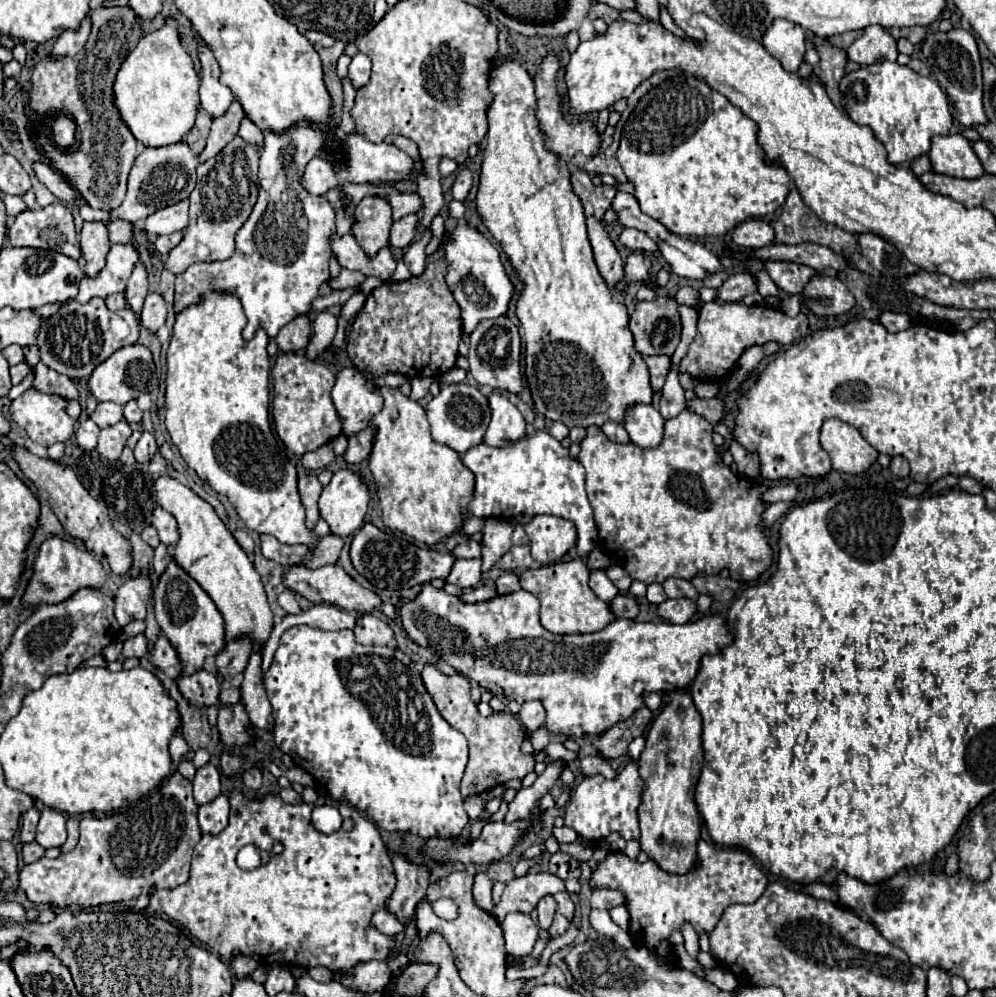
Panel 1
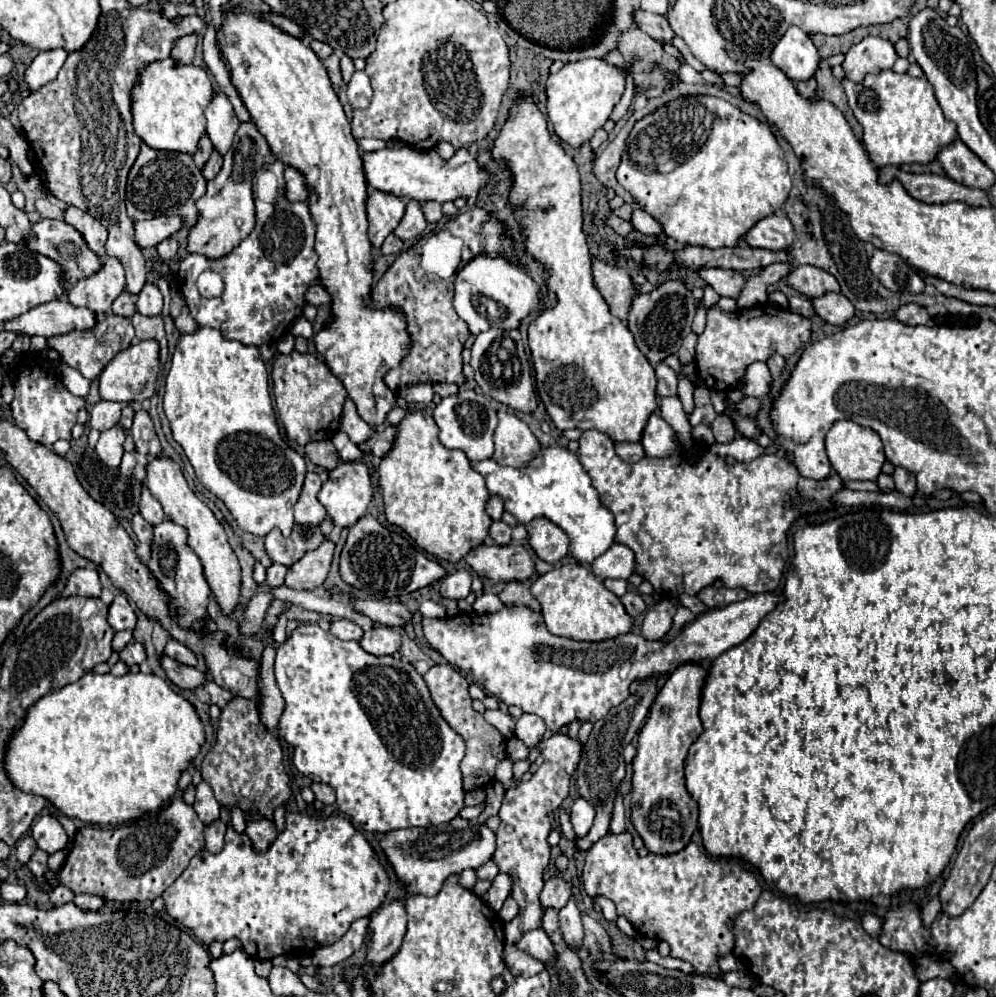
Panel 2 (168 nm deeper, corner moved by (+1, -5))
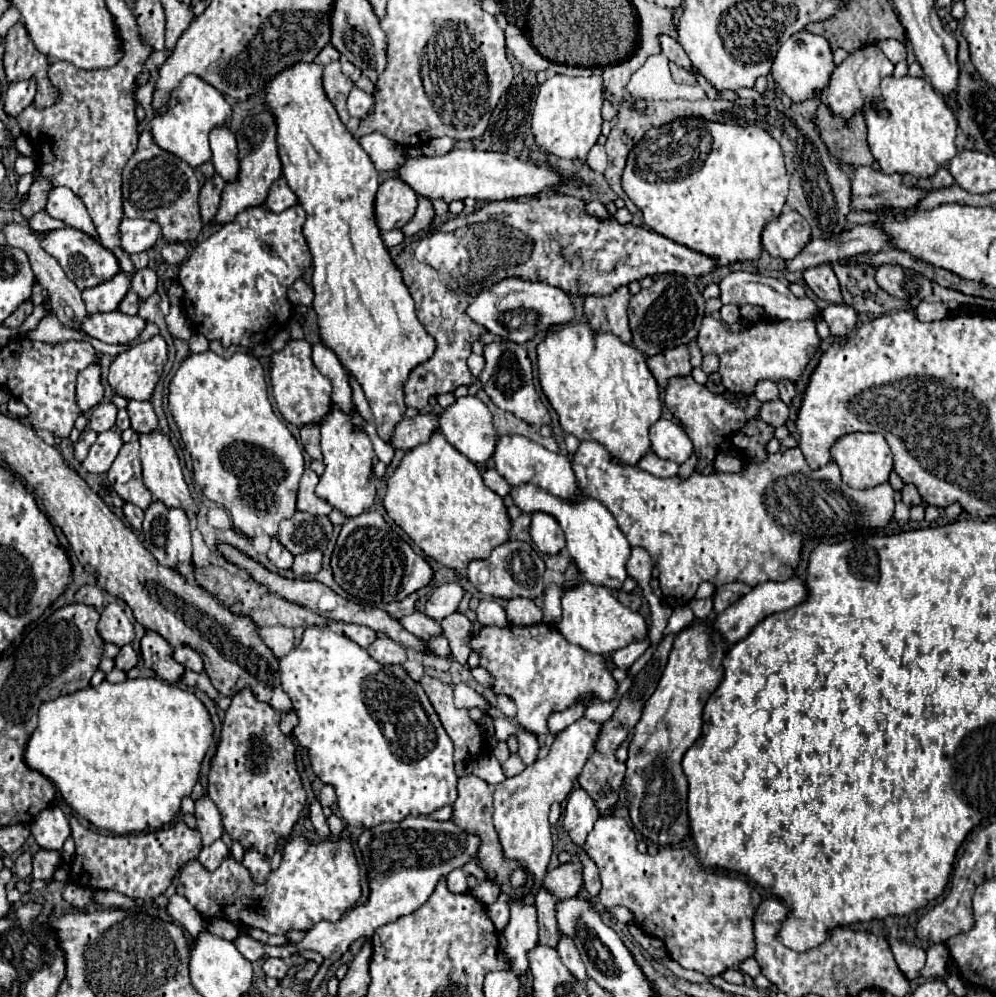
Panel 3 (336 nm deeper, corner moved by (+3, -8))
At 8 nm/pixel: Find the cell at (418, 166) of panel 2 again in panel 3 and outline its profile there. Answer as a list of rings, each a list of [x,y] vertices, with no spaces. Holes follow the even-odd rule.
[[[453,149],[441,157],[407,157],[395,169],[395,177],[405,181],[417,195],[431,201],[443,199],[445,203],[457,199],[475,199],[475,201],[501,201],[501,199],[523,199],[533,197],[549,187],[559,185],[559,175],[549,167],[537,167],[533,163],[523,163],[507,153],[491,153],[477,149]]]

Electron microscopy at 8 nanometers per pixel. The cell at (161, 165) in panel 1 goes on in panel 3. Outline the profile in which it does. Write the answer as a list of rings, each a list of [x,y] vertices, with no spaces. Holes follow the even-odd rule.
[[[143,129],[139,133],[137,151],[123,169],[125,217],[143,217],[157,221],[161,225],[163,237],[171,239],[171,243],[193,241],[203,227],[199,213],[199,189],[201,183],[195,179],[193,169],[183,159],[159,149],[151,139],[151,131]]]

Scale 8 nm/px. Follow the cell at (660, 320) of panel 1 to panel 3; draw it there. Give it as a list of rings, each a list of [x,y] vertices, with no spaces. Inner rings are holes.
[[[665,275],[665,279],[657,279],[649,289],[641,289],[629,301],[629,327],[633,333],[633,347],[641,351],[645,357],[653,357],[661,351],[687,345],[697,337],[699,323],[703,319],[705,301],[697,291],[695,283],[691,283],[683,275]]]

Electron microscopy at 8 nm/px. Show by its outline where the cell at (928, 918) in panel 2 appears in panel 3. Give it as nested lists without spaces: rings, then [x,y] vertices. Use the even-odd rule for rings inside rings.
[[[943,943],[931,945],[927,949],[927,963],[921,969],[921,977],[925,979],[945,979],[947,977],[947,961],[949,961],[949,951]]]

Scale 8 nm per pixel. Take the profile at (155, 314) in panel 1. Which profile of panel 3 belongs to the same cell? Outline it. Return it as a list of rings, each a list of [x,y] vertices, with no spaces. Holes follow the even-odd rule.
[[[147,267],[147,269],[141,269],[133,275],[131,289],[137,293],[139,301],[147,301],[147,297],[151,297],[155,293],[155,283],[157,283],[155,271]]]

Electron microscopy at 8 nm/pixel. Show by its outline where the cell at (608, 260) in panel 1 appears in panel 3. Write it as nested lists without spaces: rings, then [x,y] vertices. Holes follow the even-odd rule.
[[[625,285],[605,297],[587,295],[585,317],[593,329],[609,331],[609,333],[621,337],[625,343],[629,343],[631,341],[629,323],[627,323],[629,299],[631,299],[631,295]]]

